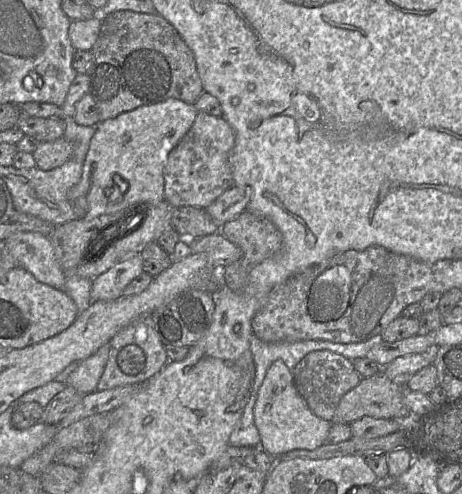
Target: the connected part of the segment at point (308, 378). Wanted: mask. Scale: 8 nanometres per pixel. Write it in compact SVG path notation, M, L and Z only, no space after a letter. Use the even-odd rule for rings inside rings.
M316 350L305 355L294 367L293 378L299 394L310 410L327 421L332 420L343 395L362 379L354 368L353 361L329 350Z

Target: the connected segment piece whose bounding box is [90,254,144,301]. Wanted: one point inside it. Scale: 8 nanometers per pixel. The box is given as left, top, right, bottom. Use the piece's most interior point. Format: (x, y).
(108, 286)

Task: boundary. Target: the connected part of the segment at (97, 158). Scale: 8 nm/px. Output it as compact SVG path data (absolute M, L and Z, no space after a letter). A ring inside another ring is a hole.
M170 98L163 102L151 104L151 105L143 105L139 106L138 108L123 112L116 116L115 118L107 119L105 121L102 121L98 123L95 128L95 133L90 141L89 149L83 164L81 179L68 191L68 200L77 215L78 219L84 219L84 220L91 220L93 218L96 218L101 215L106 214L115 214L120 211L129 211L126 216L131 214L132 212L137 213L134 209L137 207L141 207L143 205L155 205L159 202L165 200L164 196L164 176L163 176L163 169L167 160L167 157L171 150L179 143L179 141L185 136L185 134L189 131L191 128L193 122L195 121L195 118L197 116L198 111L196 110L194 104L187 104L179 99ZM117 182L119 184L120 190L122 191L122 196L118 199L113 199L113 196L116 193L117 186L114 184Z

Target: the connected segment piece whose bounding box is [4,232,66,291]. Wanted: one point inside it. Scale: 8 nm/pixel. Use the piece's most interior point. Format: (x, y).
(34, 252)

